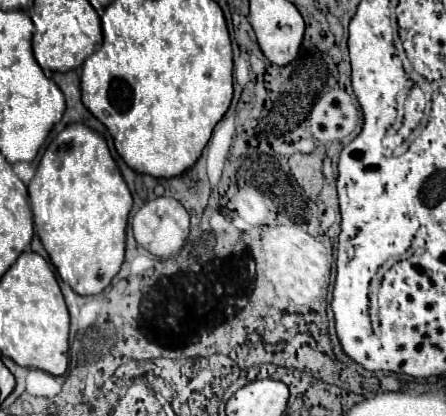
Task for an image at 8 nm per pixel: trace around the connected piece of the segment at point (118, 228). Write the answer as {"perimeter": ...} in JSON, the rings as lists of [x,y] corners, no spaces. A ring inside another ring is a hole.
{"perimeter":[[[81,123],[67,125],[45,149],[39,161],[39,167],[35,171],[35,177],[27,187],[29,187],[29,201],[33,209],[35,231],[41,243],[45,243],[45,251],[49,253],[51,265],[55,267],[57,275],[79,295],[101,293],[117,275],[123,263],[125,229],[127,229],[127,217],[133,203],[127,183],[123,181],[105,139],[97,131]]]}

